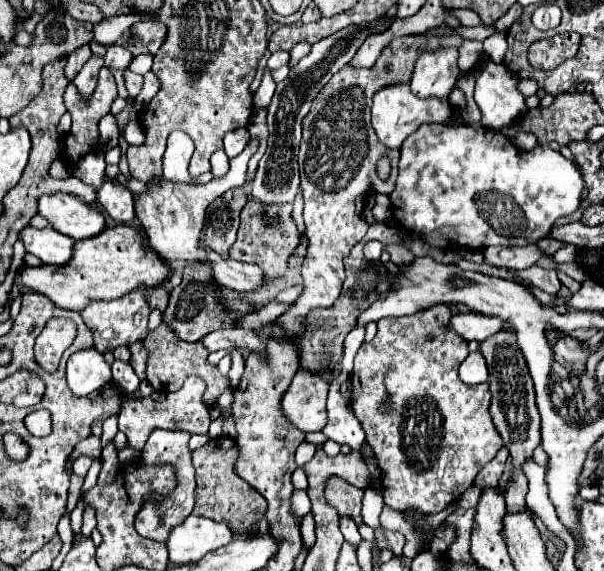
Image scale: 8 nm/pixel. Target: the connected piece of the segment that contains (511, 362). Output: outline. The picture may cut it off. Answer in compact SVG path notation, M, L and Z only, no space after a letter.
M499 331L485 341L481 341L481 355L489 369L489 389L491 389L491 419L495 423L495 429L499 431L511 459L513 459L513 475L509 483L509 491L505 495L505 505L509 513L517 513L525 507L525 495L527 495L527 479L521 471L521 463L531 457L533 449L539 445L541 437L541 425L539 425L539 411L535 405L535 389L533 379L529 375L525 357L517 345L517 337L511 331Z

